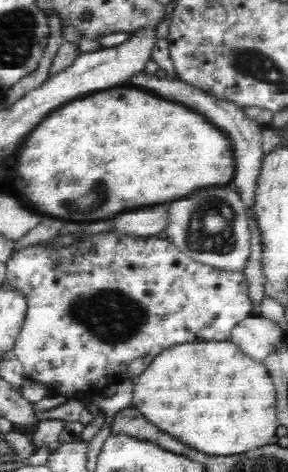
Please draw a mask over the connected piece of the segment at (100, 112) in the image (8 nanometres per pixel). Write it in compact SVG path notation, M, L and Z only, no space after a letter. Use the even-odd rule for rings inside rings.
M126 86L70 101L36 126L21 145L16 175L24 183L22 200L26 200L29 210L36 215L54 216L65 223L109 219L122 213L126 206L162 204L204 186L229 186L237 168L229 138L200 114Z

